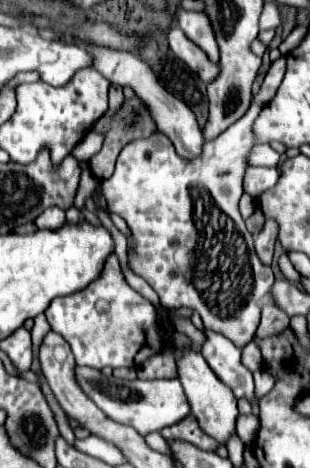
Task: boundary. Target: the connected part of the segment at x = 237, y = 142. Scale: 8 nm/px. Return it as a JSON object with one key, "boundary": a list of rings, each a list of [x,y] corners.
{"boundary":[[[282,56],[282,59],[272,63],[262,89],[248,113],[234,125],[230,125],[222,135],[206,141],[198,157],[180,157],[172,141],[164,137],[164,133],[156,131],[148,139],[136,139],[128,143],[116,161],[114,175],[102,181],[102,195],[108,201],[108,209],[128,223],[136,241],[134,255],[130,257],[130,267],[152,285],[166,309],[196,309],[206,329],[222,333],[240,349],[248,345],[248,341],[252,341],[256,333],[256,327],[260,323],[260,309],[264,305],[264,297],[270,293],[274,275],[270,267],[260,265],[260,259],[256,259],[254,239],[248,233],[244,219],[240,217],[238,201],[242,197],[244,169],[248,167],[246,155],[254,147],[252,123],[256,121],[262,103],[268,103],[268,99],[274,97],[274,91],[280,86],[285,71],[286,57]]]}

